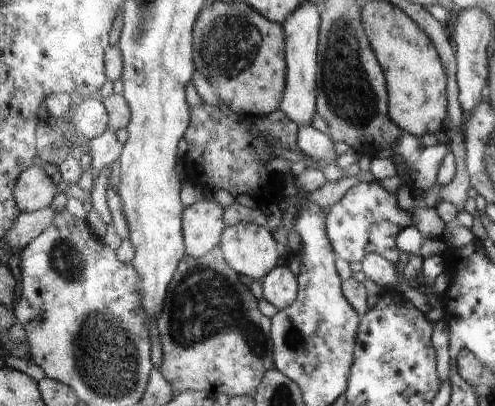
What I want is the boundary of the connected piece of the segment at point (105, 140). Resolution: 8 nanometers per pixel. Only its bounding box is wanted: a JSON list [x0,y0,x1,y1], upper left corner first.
[86,130,123,178]

